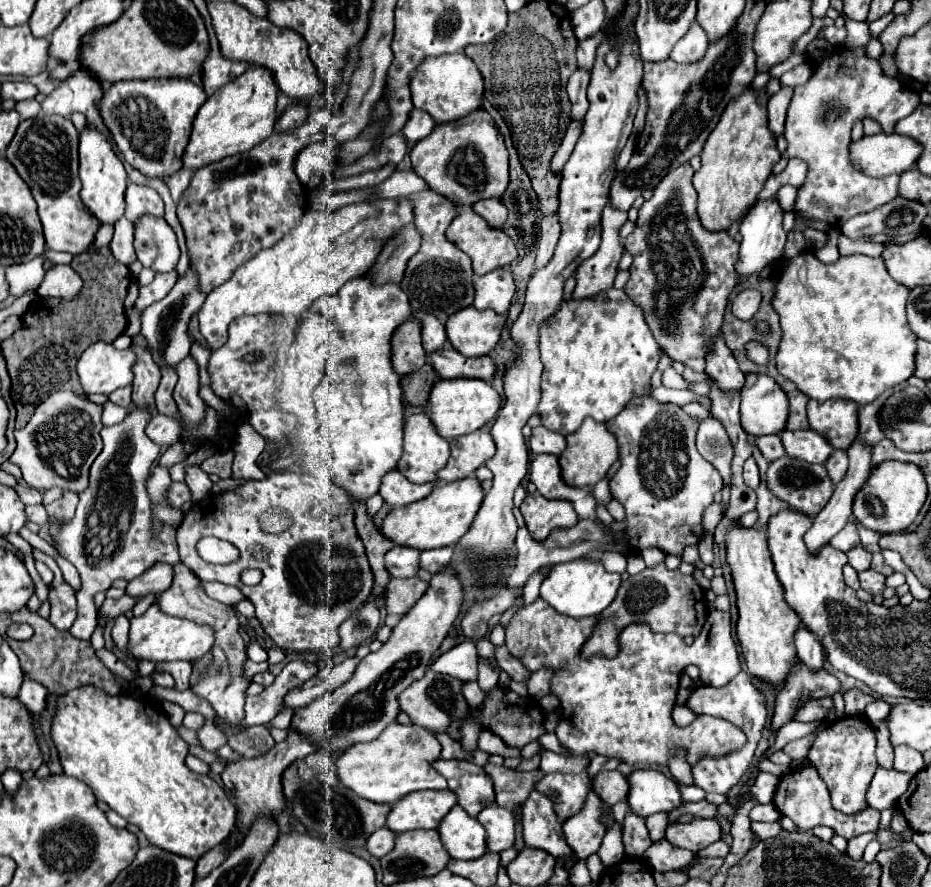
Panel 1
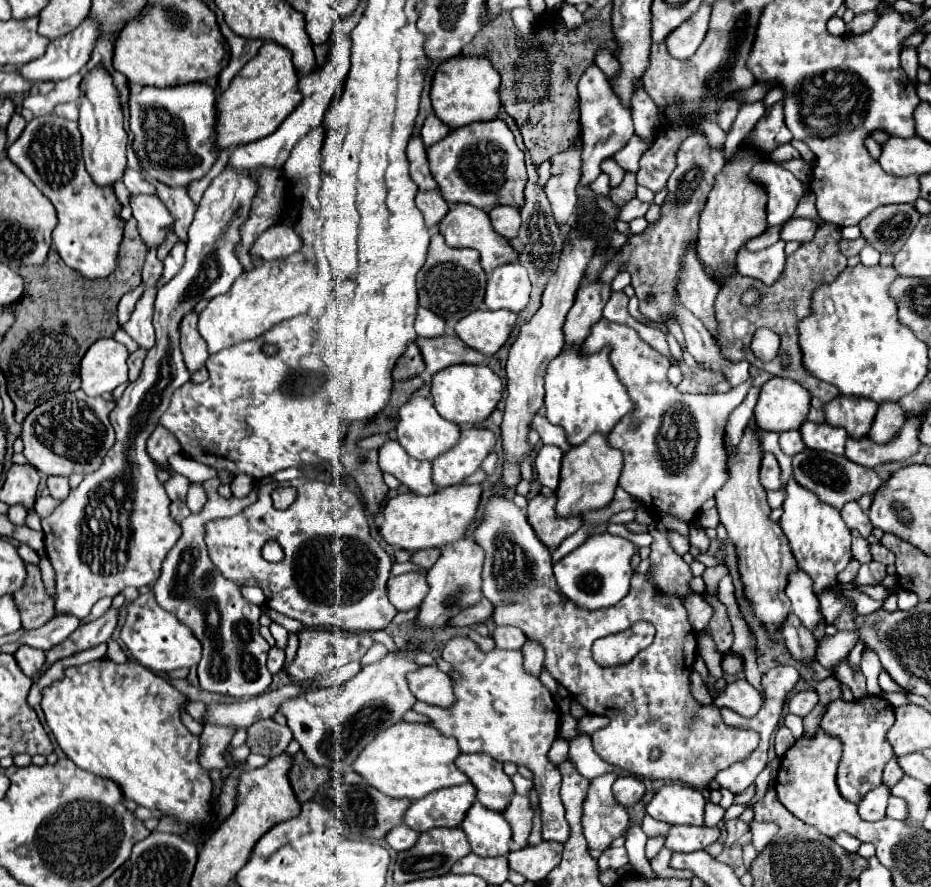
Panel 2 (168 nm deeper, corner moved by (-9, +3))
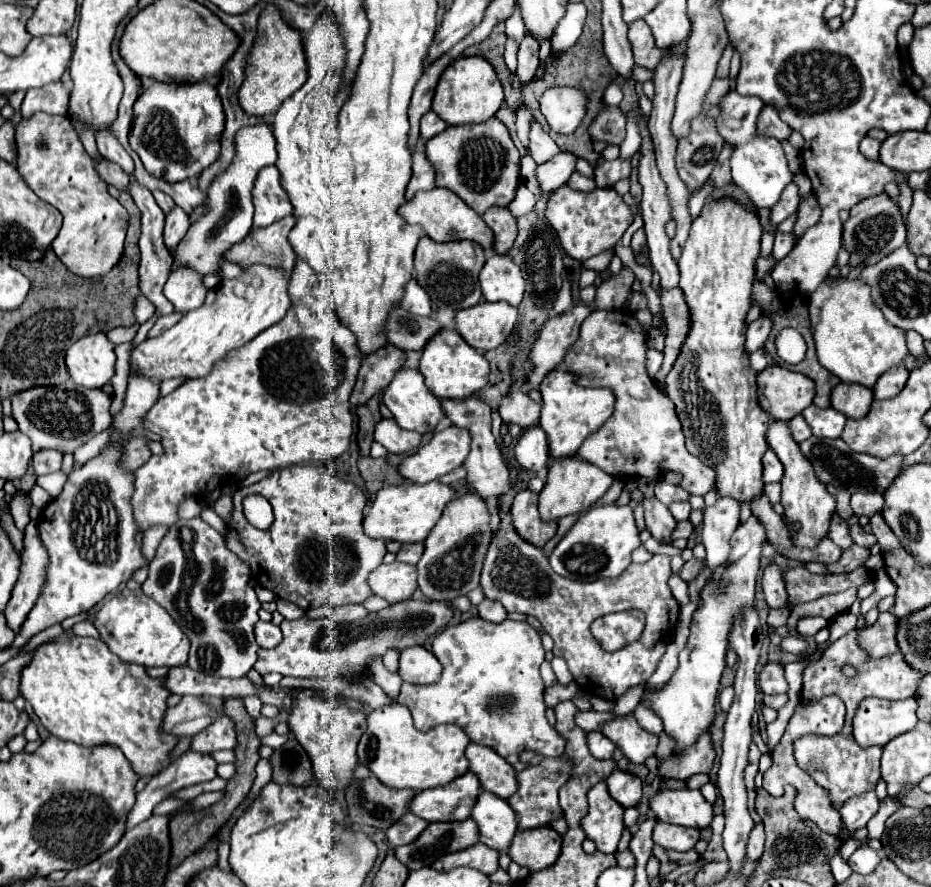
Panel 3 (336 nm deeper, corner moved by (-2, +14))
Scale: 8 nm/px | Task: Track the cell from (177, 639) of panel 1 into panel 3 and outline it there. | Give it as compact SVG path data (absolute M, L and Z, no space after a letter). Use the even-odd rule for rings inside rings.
M123 588L119 594L115 594L111 600L107 600L101 610L95 612L93 626L99 630L101 640L117 654L123 662L141 664L145 668L153 666L183 666L187 662L189 652L189 640L177 628L173 618L157 606L149 596L143 594L143 590L129 590Z

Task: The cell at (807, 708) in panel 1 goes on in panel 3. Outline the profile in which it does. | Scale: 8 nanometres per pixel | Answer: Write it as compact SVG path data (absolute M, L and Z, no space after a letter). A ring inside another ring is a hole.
M767 662L759 672L759 686L763 694L783 694L787 692L787 682L783 676L785 662Z

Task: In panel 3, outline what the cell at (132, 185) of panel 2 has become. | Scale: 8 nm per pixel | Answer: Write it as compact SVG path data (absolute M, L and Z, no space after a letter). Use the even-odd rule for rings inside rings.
M103 128L99 132L95 132L95 140L97 140L97 148L99 154L109 158L111 162L117 162L125 172L133 172L133 160L131 156L125 152L125 148L119 144L119 140L113 136L111 128Z

